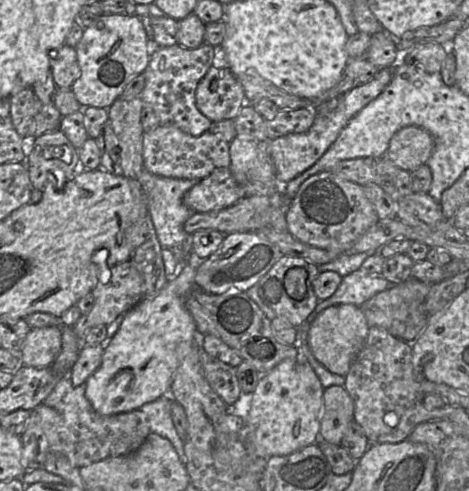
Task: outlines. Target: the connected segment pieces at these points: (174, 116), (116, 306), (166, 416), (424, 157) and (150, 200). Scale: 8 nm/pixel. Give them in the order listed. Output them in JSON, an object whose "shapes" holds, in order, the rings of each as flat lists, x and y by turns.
{"shapes":[[[206,42,195,49,184,48,179,44,157,47,143,72,145,86,139,94,143,107,150,106,154,109,159,125,173,125,192,136,205,133,212,121,198,110,195,93,199,81,218,58,218,49]],[[101,249,92,258,92,261,99,267,99,283,92,291,92,296,95,300,92,310,82,315,73,326,75,335,81,341,91,328,99,325,110,325,119,315,128,312,145,297,145,284,135,265,131,261,126,261,110,268,106,264,108,253,107,249]],[[162,396,155,401,144,404,140,410,147,418,150,431,168,439,177,452,179,459,186,465,183,441,179,438,171,417,172,401,174,399]],[[406,126,390,139,385,156,399,168,412,172,426,163,434,149,431,134,419,126]],[[145,168,142,169,139,182,145,194,148,212,151,216,161,248,177,250,178,248,189,245,191,234,184,230,184,224,194,213,197,212,188,208,184,204,183,197,199,180,201,179,165,177,153,174]]]}

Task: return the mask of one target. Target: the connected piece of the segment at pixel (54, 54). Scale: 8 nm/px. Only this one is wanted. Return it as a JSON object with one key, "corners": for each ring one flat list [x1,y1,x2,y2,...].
{"corners":[[66,43,51,51,50,71,56,88,69,89,80,75,76,49]]}

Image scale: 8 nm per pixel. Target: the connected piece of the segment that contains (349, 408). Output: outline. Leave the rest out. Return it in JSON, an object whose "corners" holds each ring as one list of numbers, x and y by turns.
{"corners":[[344,386,324,389,319,439,340,445,348,424,354,419,354,403]]}

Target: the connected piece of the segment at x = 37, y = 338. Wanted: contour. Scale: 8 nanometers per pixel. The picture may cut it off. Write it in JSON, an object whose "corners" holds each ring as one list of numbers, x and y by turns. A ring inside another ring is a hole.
{"corners":[[48,326,31,329,21,348,24,366,50,367,62,350,62,329]]}

